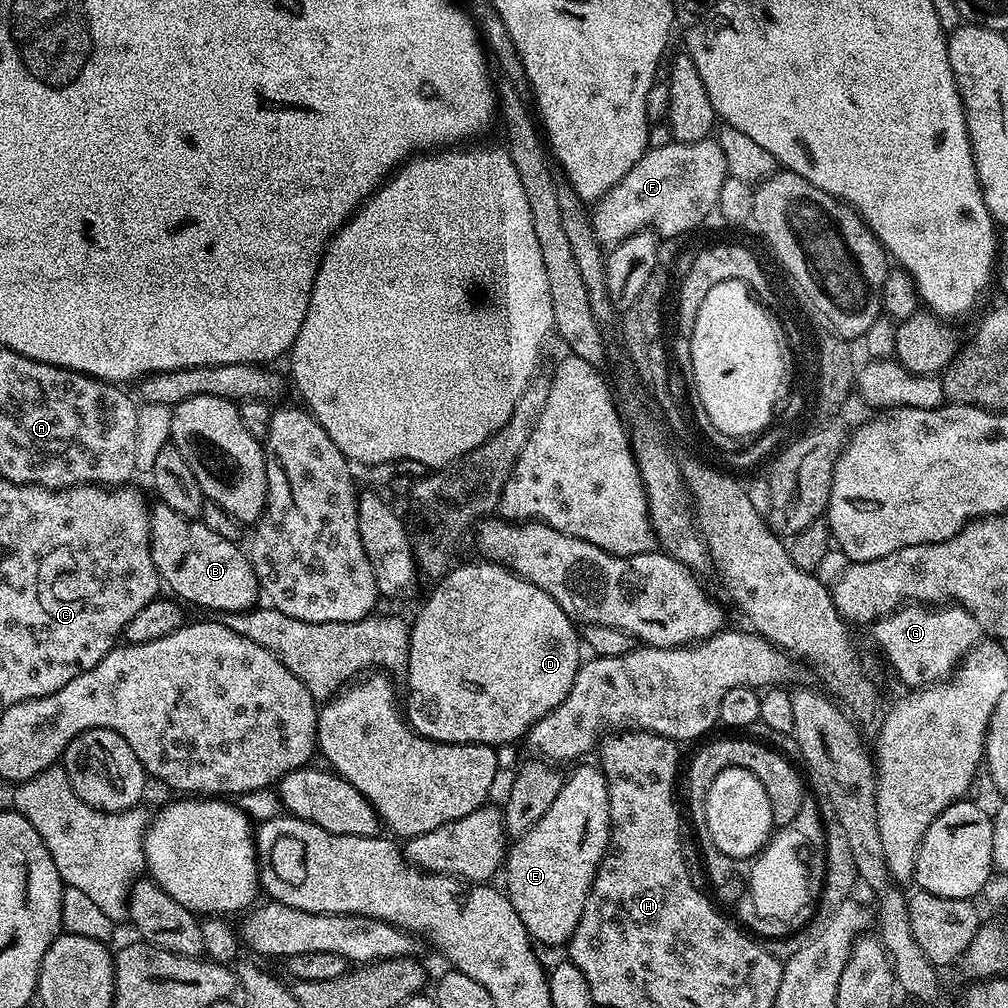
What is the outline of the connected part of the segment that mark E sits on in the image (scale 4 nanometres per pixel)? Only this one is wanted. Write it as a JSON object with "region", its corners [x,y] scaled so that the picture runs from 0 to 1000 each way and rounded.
{"region":[[[590,757],[579,758],[563,767],[554,792],[522,828],[503,842],[504,893],[514,903],[533,938],[563,938],[579,906],[581,891],[587,882],[591,864],[607,827],[605,792],[599,767]]]}

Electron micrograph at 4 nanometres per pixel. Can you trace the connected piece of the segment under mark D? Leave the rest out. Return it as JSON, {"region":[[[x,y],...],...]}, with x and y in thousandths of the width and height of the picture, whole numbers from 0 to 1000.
{"region":[[[479,554],[473,555],[473,560],[456,560],[441,567],[440,571],[432,580],[433,583],[425,591],[425,596],[417,603],[417,608],[407,619],[405,629],[405,706],[403,702],[403,714],[410,726],[421,730],[424,734],[434,734],[439,738],[487,738],[497,740],[507,734],[523,731],[527,722],[546,708],[551,701],[559,696],[569,680],[571,667],[577,658],[577,631],[567,612],[563,611],[542,589],[542,585],[534,585],[526,576],[519,575],[517,571],[507,567],[505,563],[499,563],[497,560],[489,560],[488,557]]]}

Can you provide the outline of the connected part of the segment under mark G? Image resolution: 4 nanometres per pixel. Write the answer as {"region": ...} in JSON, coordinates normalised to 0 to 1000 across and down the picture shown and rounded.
{"region":[[[949,599],[896,600],[868,616],[865,625],[870,639],[901,683],[920,682],[939,674],[974,633],[972,618]]]}

